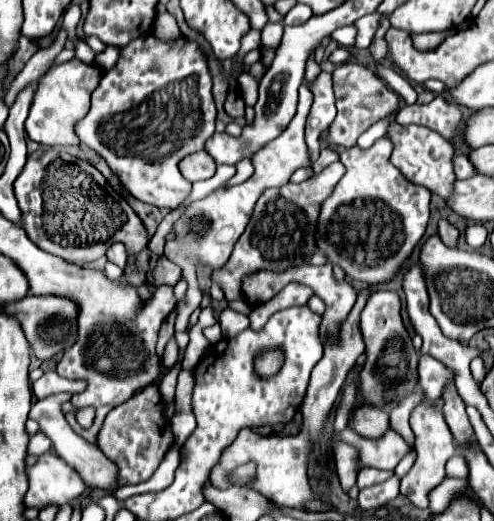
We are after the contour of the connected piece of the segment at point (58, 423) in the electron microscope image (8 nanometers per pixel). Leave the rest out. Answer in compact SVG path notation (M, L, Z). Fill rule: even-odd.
M57 393L57 395L49 395L49 397L43 397L43 399L37 399L37 403L33 403L33 407L29 411L29 419L39 423L39 431L51 439L53 449L57 451L57 455L79 473L79 477L85 481L87 487L101 487L101 489L107 489L107 491L117 489L115 463L111 463L107 457L103 457L103 453L93 443L89 443L83 437L75 435L75 431L65 421L61 405L65 401L69 401L69 399L71 399L71 393Z

